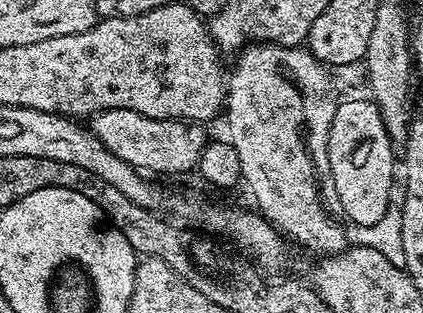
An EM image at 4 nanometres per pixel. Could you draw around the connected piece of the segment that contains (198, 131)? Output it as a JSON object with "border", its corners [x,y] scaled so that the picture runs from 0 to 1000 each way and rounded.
{"border":[[[248,348],[225,361],[220,374],[210,377],[208,399],[232,435],[236,457],[246,457],[246,470],[255,470],[255,482],[265,482],[270,495],[284,495],[314,540],[343,546],[355,559],[374,559],[364,553],[440,553],[447,540],[449,550],[466,543],[468,511],[492,447],[485,396],[466,387],[364,380],[300,348]]]}

